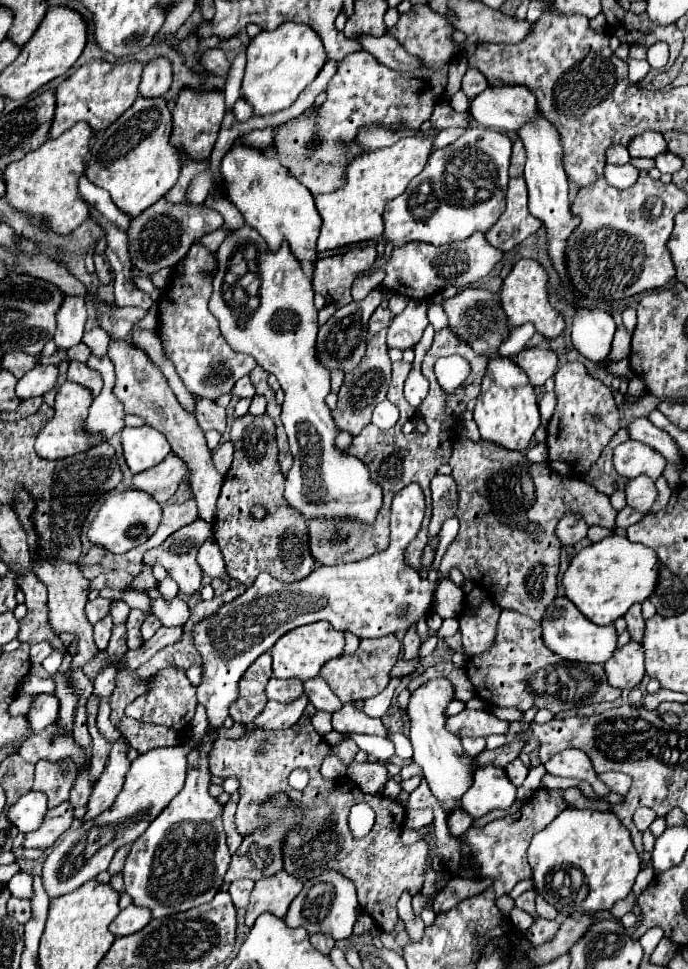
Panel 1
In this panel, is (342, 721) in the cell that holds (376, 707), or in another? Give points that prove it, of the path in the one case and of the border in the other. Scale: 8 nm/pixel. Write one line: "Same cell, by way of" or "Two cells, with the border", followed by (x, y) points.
Two cells, with the border (352, 702), (355, 707), (362, 709), (369, 717), (381, 719)

